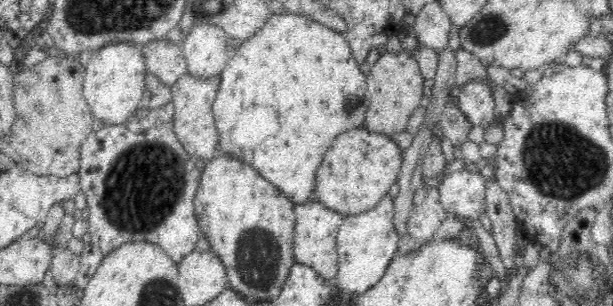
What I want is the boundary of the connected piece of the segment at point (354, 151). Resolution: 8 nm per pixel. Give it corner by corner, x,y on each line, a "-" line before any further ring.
365,127
341,133
327,149
316,171
312,199
345,215
357,215
373,209
389,188
398,180
402,166
402,151
396,137
372,132

